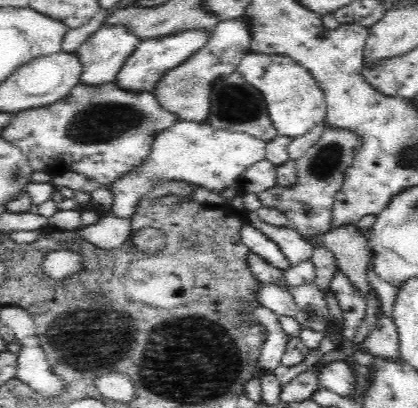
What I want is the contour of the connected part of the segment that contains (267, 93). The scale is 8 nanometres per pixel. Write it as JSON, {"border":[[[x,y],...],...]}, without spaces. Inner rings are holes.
{"border":[[[247,53],[238,63],[236,72],[250,86],[261,92],[272,124],[283,137],[301,137],[317,123],[325,122],[326,99],[313,76],[290,57],[281,54]]]}

